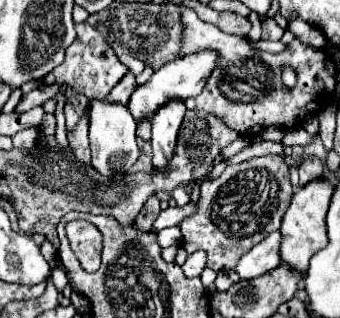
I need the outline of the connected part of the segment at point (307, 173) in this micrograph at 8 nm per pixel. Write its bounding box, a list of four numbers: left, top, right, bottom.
[300,157,324,187]

